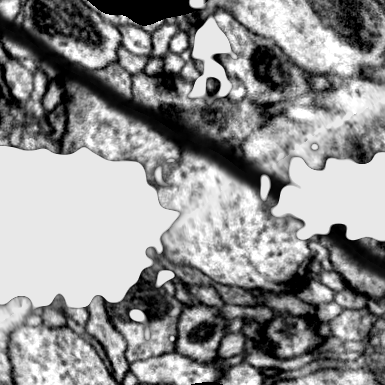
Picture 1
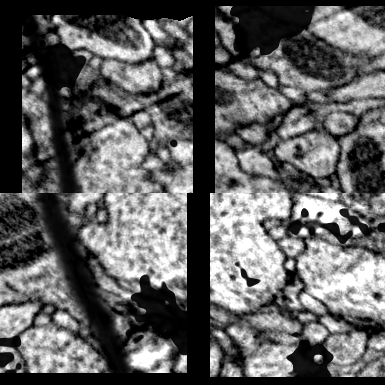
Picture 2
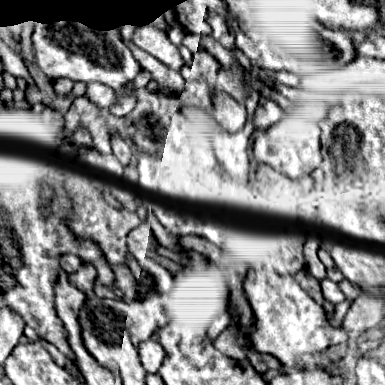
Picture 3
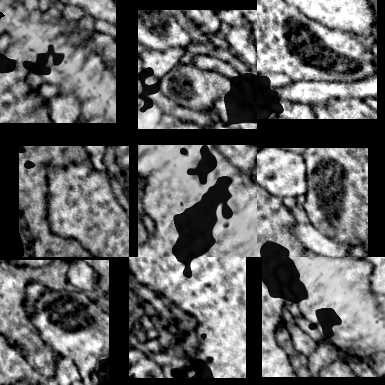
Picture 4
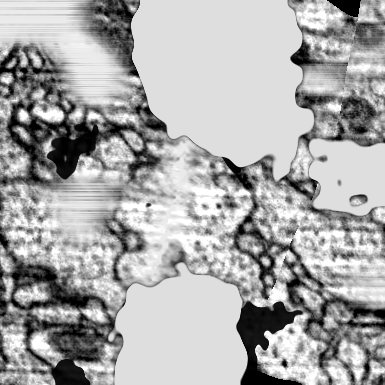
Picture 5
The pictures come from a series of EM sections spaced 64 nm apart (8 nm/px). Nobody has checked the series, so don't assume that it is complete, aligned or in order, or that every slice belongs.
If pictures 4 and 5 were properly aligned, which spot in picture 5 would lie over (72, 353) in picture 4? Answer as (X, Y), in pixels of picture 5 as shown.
(95, 384)

